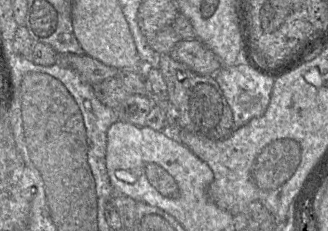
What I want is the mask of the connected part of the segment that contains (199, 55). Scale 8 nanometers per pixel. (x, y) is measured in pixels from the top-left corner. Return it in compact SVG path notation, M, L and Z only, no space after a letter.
M197 38L180 40L169 54L200 75L214 76L222 68L215 53Z

